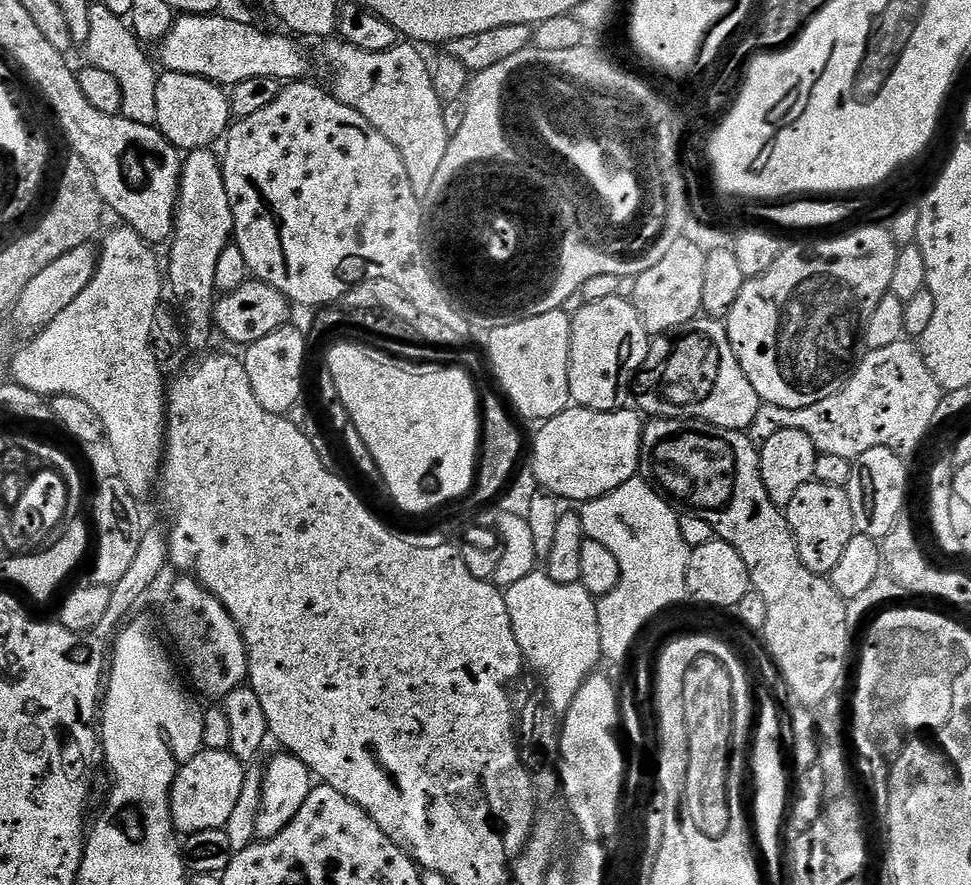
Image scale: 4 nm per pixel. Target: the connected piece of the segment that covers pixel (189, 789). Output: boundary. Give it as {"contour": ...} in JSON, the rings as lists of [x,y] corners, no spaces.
{"contour":[[[204,748],[194,758],[190,758],[190,762],[180,767],[168,796],[173,829],[184,836],[198,834],[202,830],[223,829],[226,822],[230,822],[230,814],[242,795],[245,771],[245,761],[230,751]]]}

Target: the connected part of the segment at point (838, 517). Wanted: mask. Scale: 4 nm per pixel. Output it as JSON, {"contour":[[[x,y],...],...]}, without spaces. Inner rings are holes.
{"contour":[[[811,483],[802,486],[794,498],[790,498],[786,509],[788,525],[794,534],[802,566],[814,574],[827,577],[834,565],[842,559],[842,553],[852,536],[857,535],[854,522],[854,510],[850,510],[850,498],[847,488]]]}

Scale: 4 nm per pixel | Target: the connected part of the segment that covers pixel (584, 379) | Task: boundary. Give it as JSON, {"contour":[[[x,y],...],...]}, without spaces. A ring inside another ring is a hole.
{"contour":[[[618,296],[603,298],[602,301],[590,301],[582,306],[576,316],[572,317],[572,345],[570,346],[570,394],[571,403],[581,408],[613,412],[625,407],[623,394],[624,380],[631,381],[646,362],[650,337],[638,318],[638,310],[631,300]]]}

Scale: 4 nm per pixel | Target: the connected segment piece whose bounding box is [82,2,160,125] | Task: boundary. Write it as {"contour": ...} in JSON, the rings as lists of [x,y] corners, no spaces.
{"contour":[[[102,2],[92,4],[90,10],[90,38],[82,45],[83,51],[88,51],[87,63],[98,70],[106,70],[118,81],[118,87],[122,90],[121,116],[125,116],[130,122],[142,122],[155,125],[158,106],[156,95],[158,94],[157,65],[147,56],[145,45],[132,33],[129,21],[125,17],[106,10]]]}

